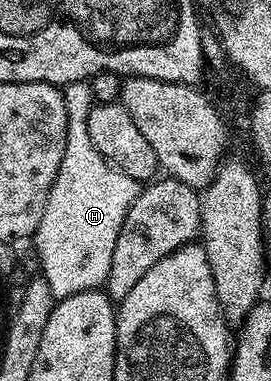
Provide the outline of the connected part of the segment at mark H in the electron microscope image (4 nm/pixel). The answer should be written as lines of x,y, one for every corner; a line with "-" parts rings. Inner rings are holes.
89,81
70,82
61,87
61,91
64,108
68,112
68,140
64,148
64,160
60,160
60,172
48,192
48,204
44,204
44,216
40,216
40,224
32,236
38,250
40,277
48,284
48,288
52,288
55,300
67,298
76,292
105,287
108,268
112,268
112,248
116,248
116,236
120,236
120,228
124,228
124,216
128,216
128,208
132,208
140,189
140,183
132,180
132,176
124,176
124,172
96,152
92,136
88,136
88,112
92,112
96,104

